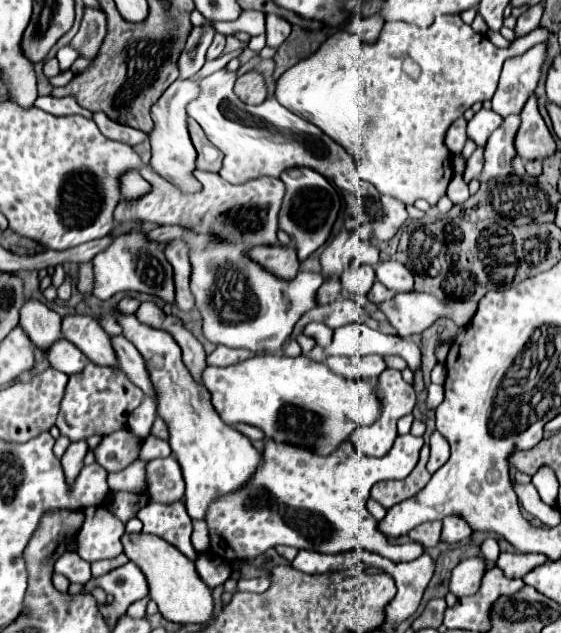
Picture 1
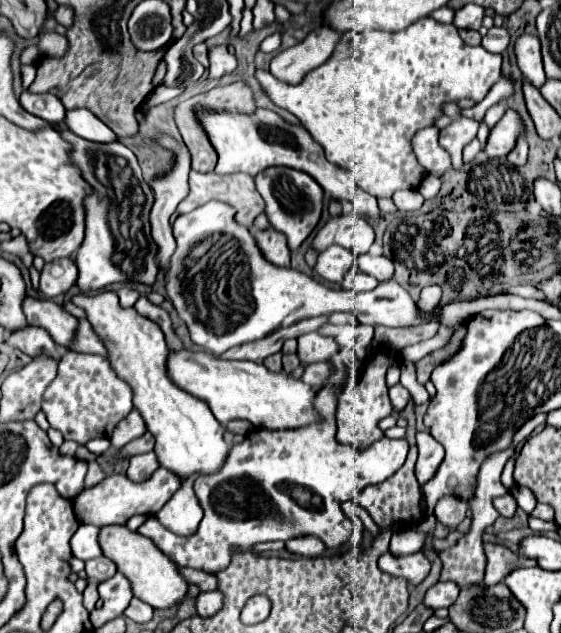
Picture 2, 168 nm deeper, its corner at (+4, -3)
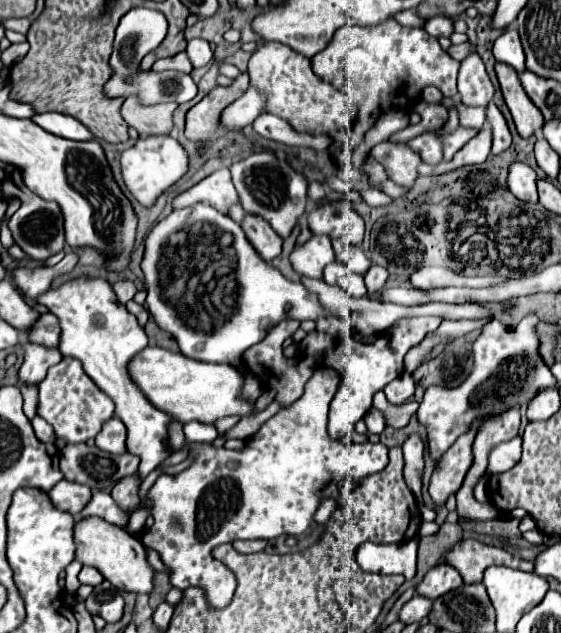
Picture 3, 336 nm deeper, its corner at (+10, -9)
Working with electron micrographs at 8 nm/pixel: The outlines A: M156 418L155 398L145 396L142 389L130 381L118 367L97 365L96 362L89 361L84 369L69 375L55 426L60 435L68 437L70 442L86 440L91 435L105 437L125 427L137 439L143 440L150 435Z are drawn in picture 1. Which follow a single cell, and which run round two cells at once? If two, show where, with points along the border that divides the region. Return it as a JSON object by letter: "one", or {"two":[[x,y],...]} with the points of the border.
{"A":{"two":[[145,396],[127,417],[126,426]]}}

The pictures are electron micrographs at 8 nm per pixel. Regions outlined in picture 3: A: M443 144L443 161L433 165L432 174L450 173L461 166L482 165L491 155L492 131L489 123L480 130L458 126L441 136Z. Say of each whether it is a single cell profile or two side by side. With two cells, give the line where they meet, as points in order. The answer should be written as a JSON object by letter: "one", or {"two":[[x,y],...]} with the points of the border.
{"A":{"two":[[479,131],[452,157],[443,161]]}}

